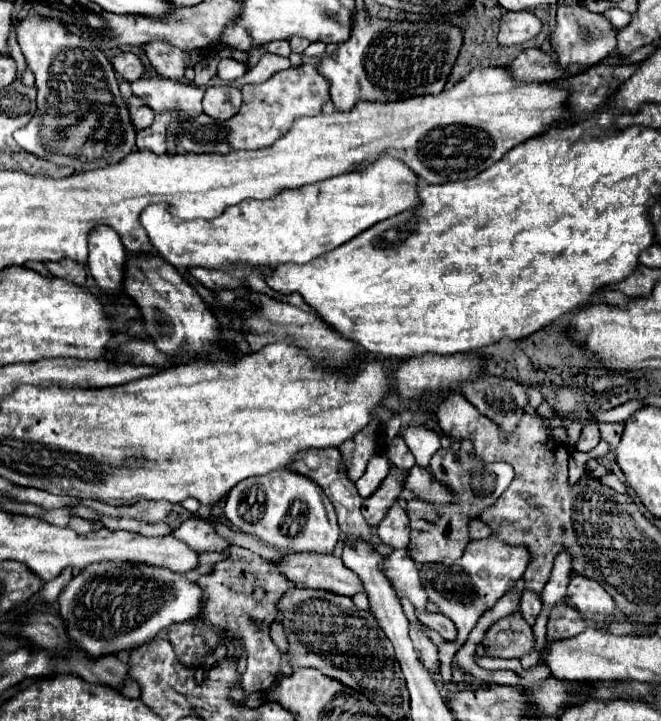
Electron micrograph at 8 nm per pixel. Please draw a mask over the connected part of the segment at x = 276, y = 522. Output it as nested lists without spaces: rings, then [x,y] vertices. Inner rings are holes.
[[[277,469],[237,483],[227,493],[223,511],[233,527],[287,553],[333,553],[339,541],[337,515],[327,495],[323,495],[317,483],[291,469]]]

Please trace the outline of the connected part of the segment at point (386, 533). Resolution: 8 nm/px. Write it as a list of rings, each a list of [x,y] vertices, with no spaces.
[[[393,503],[385,519],[377,527],[379,539],[393,549],[407,549],[409,545],[409,517],[407,511],[399,507],[399,503]]]

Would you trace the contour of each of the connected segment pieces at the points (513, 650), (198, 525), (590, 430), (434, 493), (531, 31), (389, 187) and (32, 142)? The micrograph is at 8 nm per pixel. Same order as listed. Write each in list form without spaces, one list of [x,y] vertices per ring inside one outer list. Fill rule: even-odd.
[[[518,609],[513,614],[499,619],[487,629],[483,645],[489,657],[513,659],[529,653],[535,645],[535,639],[533,639],[531,627],[527,625],[527,621]]]
[[[187,519],[175,533],[173,537],[183,539],[191,549],[195,549],[197,553],[205,553],[205,551],[217,551],[223,553],[225,549],[229,549],[233,543],[225,537],[221,537],[215,527],[211,527],[211,523],[199,521],[199,519]]]
[[[585,425],[581,431],[581,437],[577,441],[577,449],[579,451],[591,451],[595,445],[599,443],[599,429],[597,425]]]
[[[415,465],[413,469],[409,469],[407,479],[405,479],[405,489],[409,493],[413,493],[419,499],[427,499],[429,503],[433,503],[435,507],[443,507],[449,505],[453,495],[435,479],[431,479],[429,469],[423,469],[419,465]]]
[[[531,11],[505,13],[501,17],[501,29],[499,29],[497,39],[503,47],[521,45],[521,43],[537,37],[541,27],[543,27],[543,23]]]
[[[383,157],[367,169],[283,191],[275,199],[247,199],[227,207],[221,217],[209,221],[181,221],[171,217],[167,207],[149,205],[141,213],[141,225],[155,251],[177,269],[233,269],[235,263],[249,263],[261,269],[289,261],[303,265],[353,239],[371,225],[421,205],[417,181],[419,177],[401,159]]]
[[[27,15],[17,23],[17,43],[27,67],[35,73],[37,111],[27,127],[15,131],[15,141],[57,165],[91,171],[121,161],[135,149],[135,129],[121,101],[111,61],[99,49],[85,49],[65,23],[55,17]]]

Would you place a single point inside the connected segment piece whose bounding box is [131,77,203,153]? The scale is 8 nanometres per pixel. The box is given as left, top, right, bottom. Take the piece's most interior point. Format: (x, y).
(184, 101)

